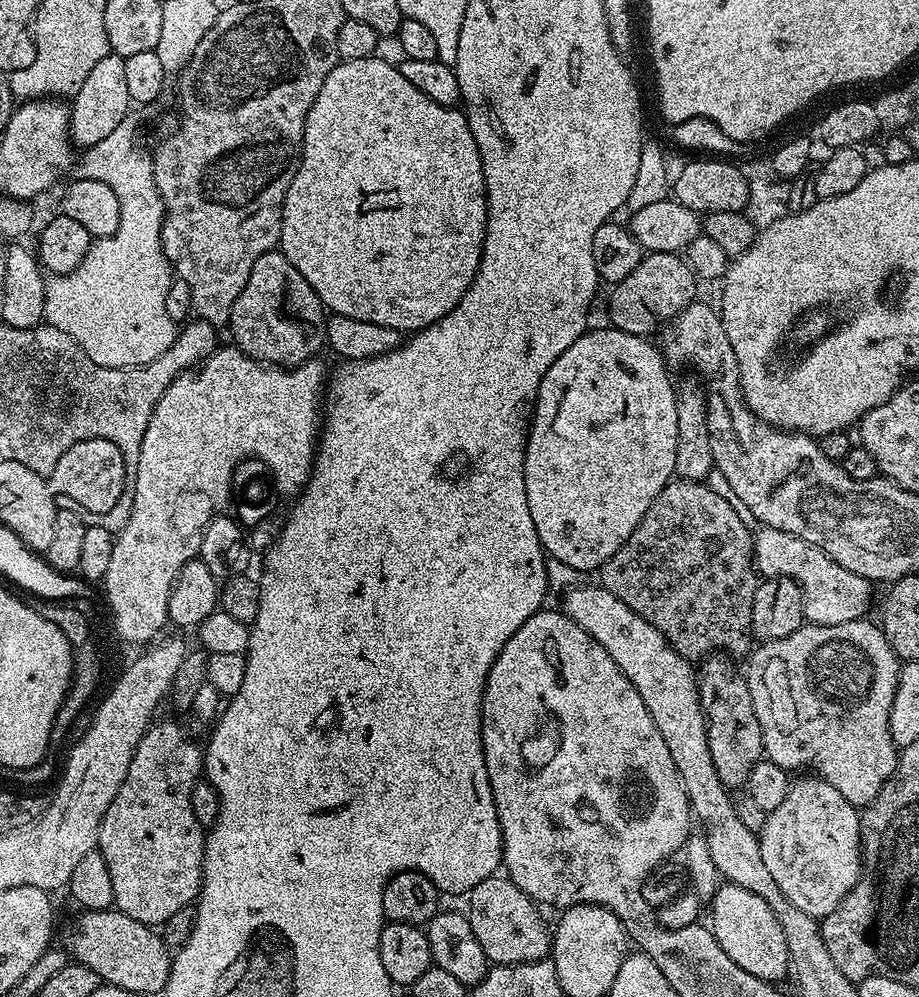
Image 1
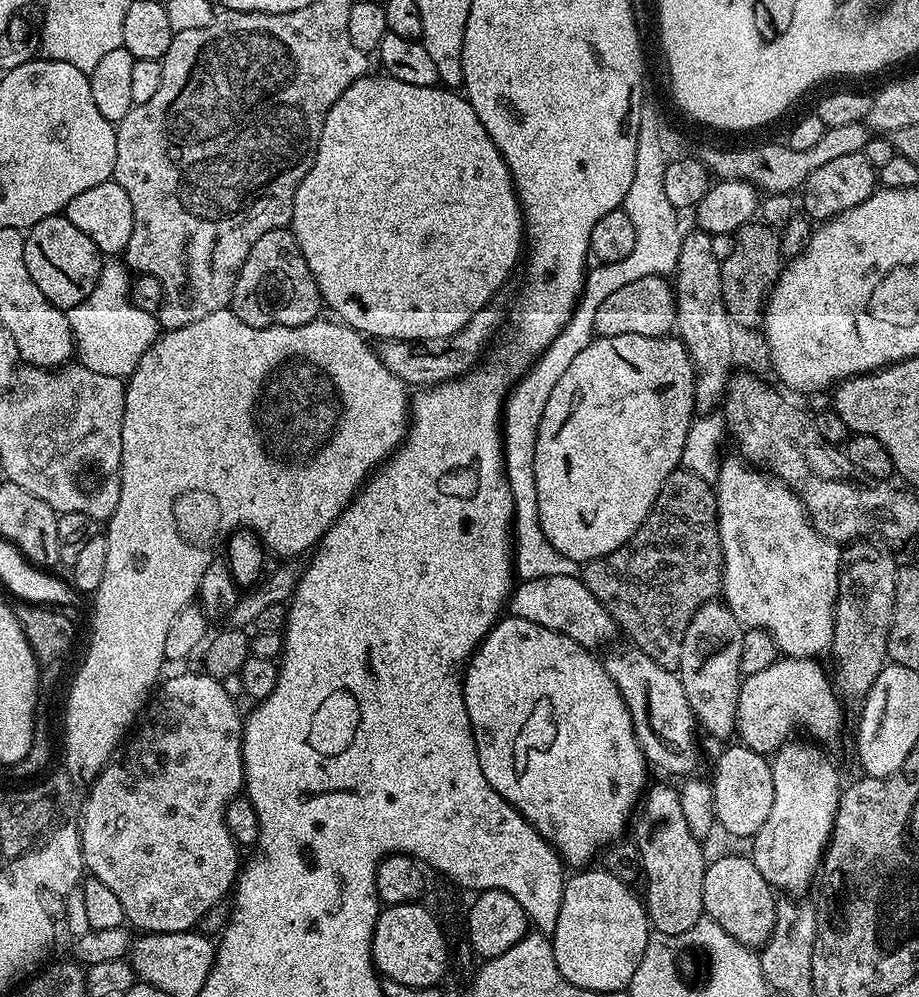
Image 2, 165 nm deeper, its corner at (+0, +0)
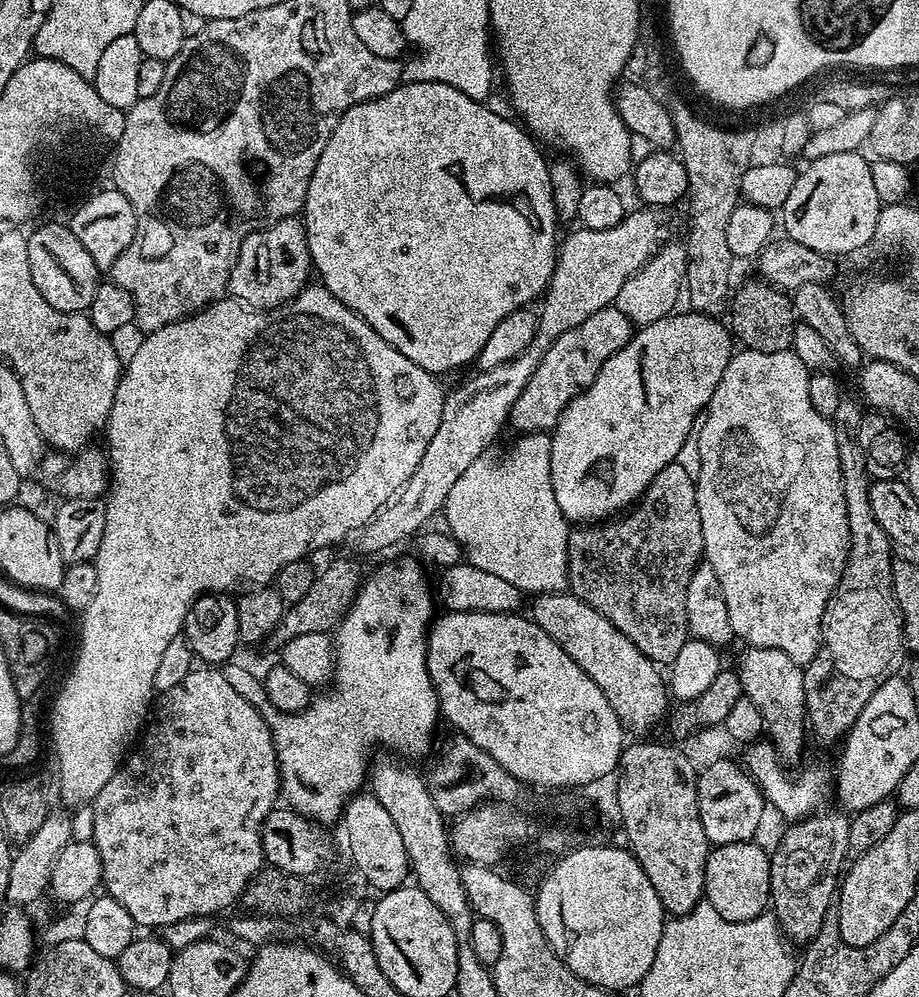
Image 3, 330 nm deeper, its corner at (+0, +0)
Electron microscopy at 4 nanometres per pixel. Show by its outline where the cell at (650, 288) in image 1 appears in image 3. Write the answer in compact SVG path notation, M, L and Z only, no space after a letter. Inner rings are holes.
M615 306L597 310L581 325L567 330L542 355L534 374L530 374L530 382L526 382L526 390L518 394L518 402L514 402L512 407L511 427L516 427L515 431L520 434L548 432L555 428L562 410L566 410L571 400L588 388L590 382L594 382L606 358L618 354L618 350L630 342L633 334L632 320Z

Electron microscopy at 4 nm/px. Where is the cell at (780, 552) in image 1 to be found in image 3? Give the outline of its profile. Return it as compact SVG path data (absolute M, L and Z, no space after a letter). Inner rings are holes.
M790 350L774 354L737 351L726 366L722 382L718 382L703 413L702 423L695 433L698 438L700 469L694 479L698 498L698 518L702 518L704 560L712 567L714 574L718 574L718 582L722 582L722 595L726 597L726 614L730 614L733 637L737 641L745 640L745 645L753 648L782 650L782 654L794 658L794 662L801 666L808 665L820 649L822 614L826 610L826 602L830 602L830 598L836 595L836 587L844 573L844 563L848 561L850 538L846 494L842 492L842 474L838 462L838 442L834 438L831 419L818 414L818 410L814 410L810 402L809 375L810 370L804 365L802 358L798 358Z

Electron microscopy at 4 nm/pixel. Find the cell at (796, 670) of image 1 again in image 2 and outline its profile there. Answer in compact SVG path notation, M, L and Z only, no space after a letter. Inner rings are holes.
M784 656L776 659L766 670L744 676L738 694L738 714L736 715L736 732L739 743L745 748L765 754L775 754L783 744L789 743L795 728L805 728L811 739L836 740L844 728L844 708L841 697L830 679L830 672L820 665L819 659L810 656Z

